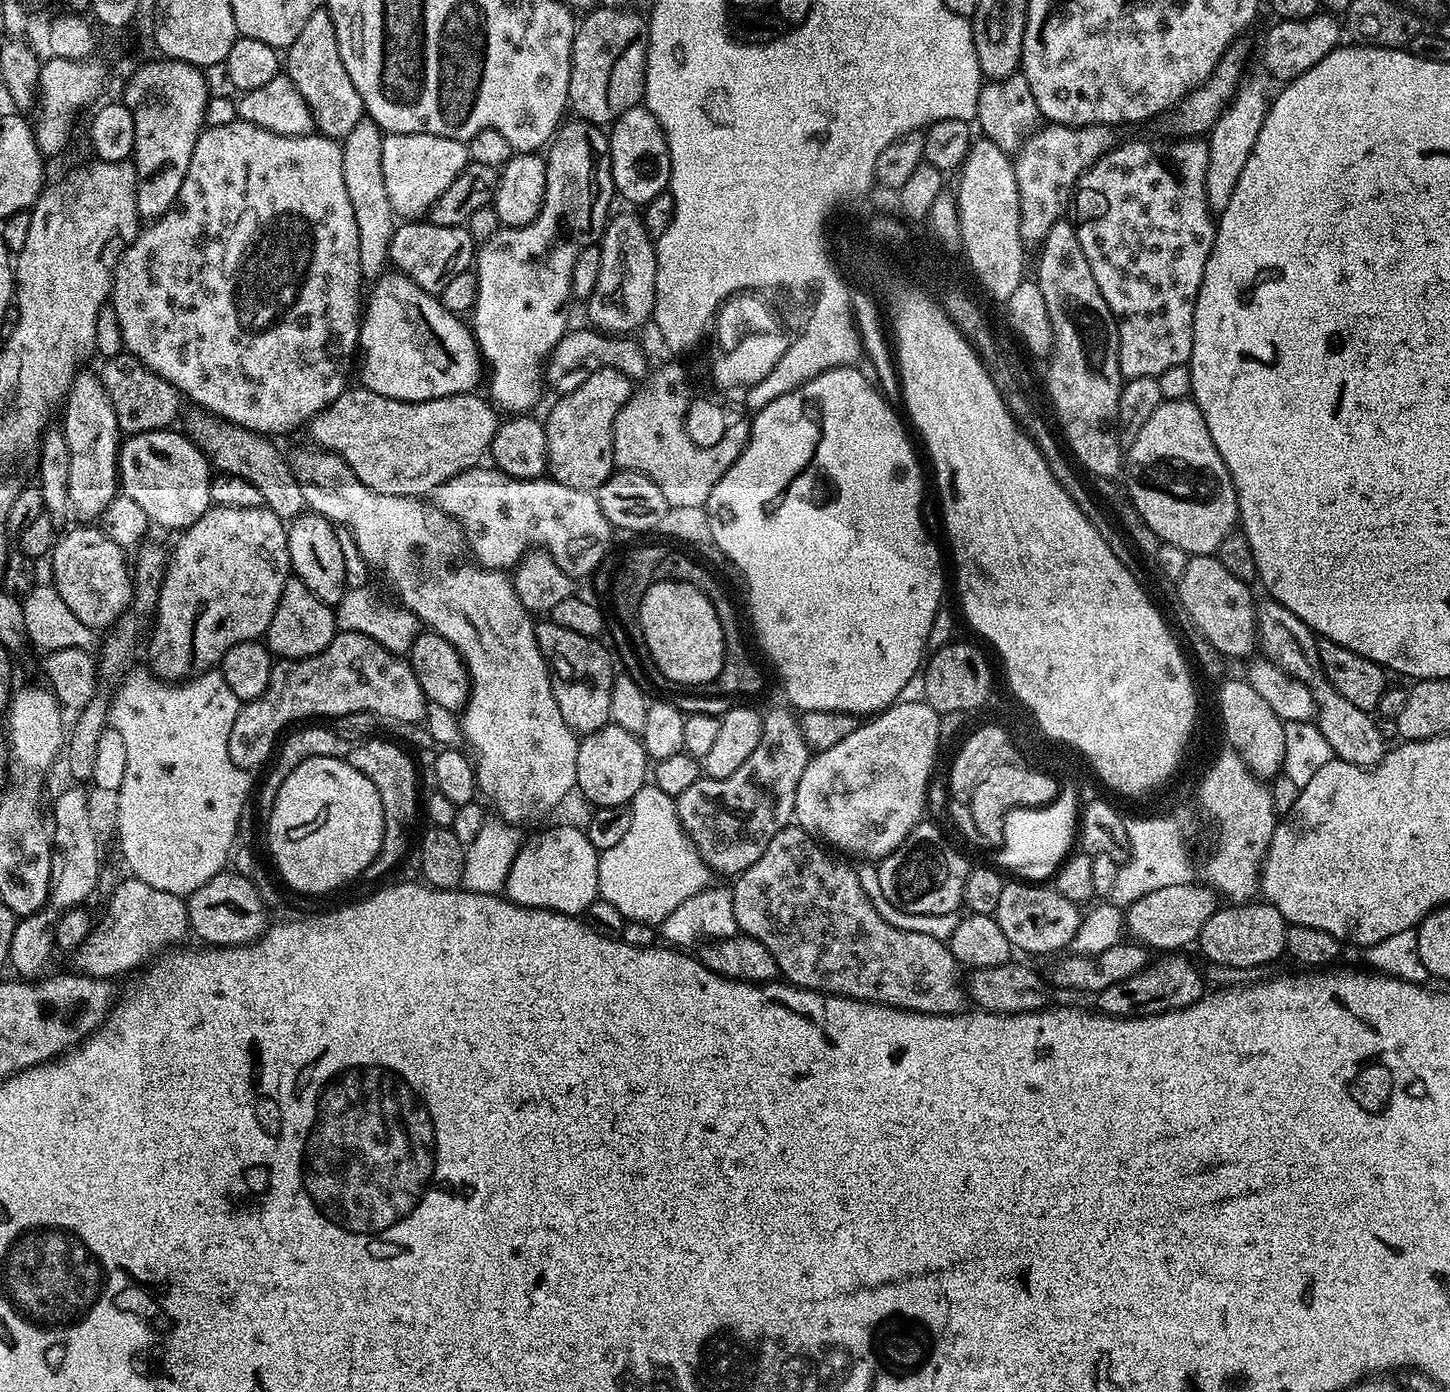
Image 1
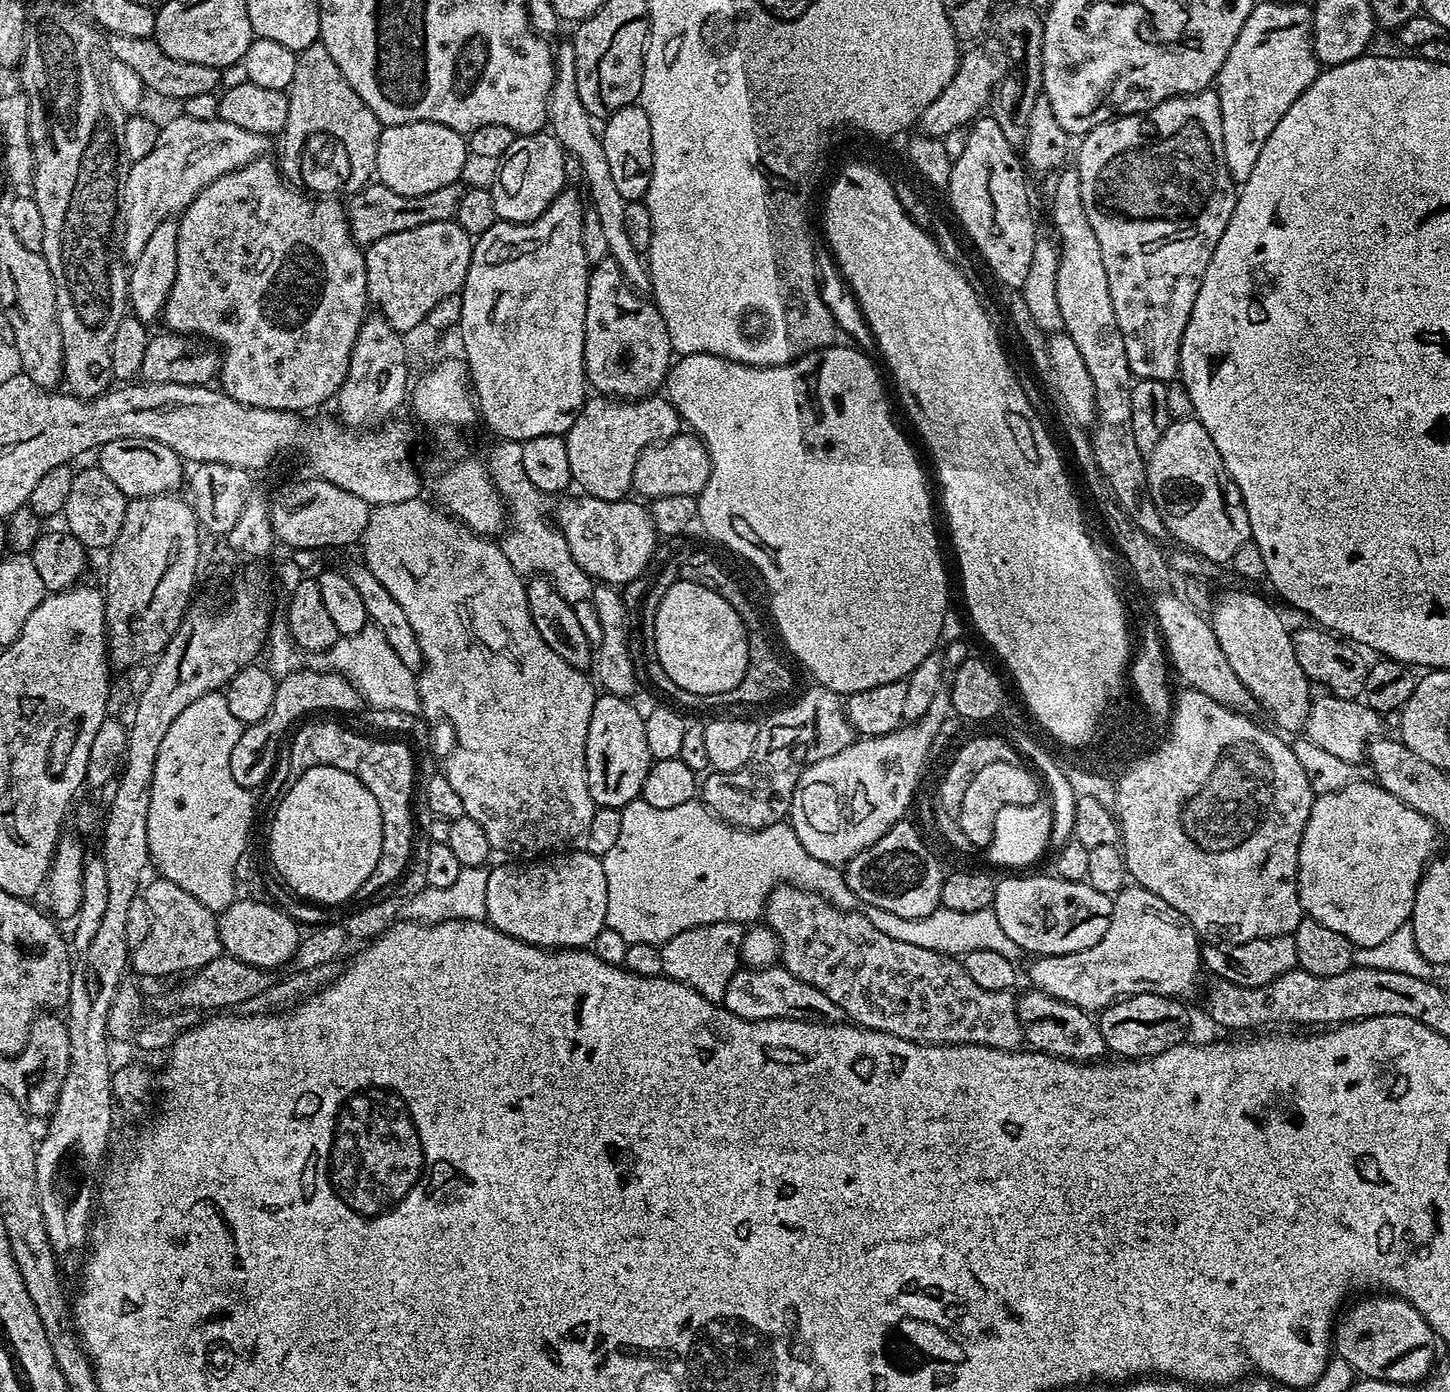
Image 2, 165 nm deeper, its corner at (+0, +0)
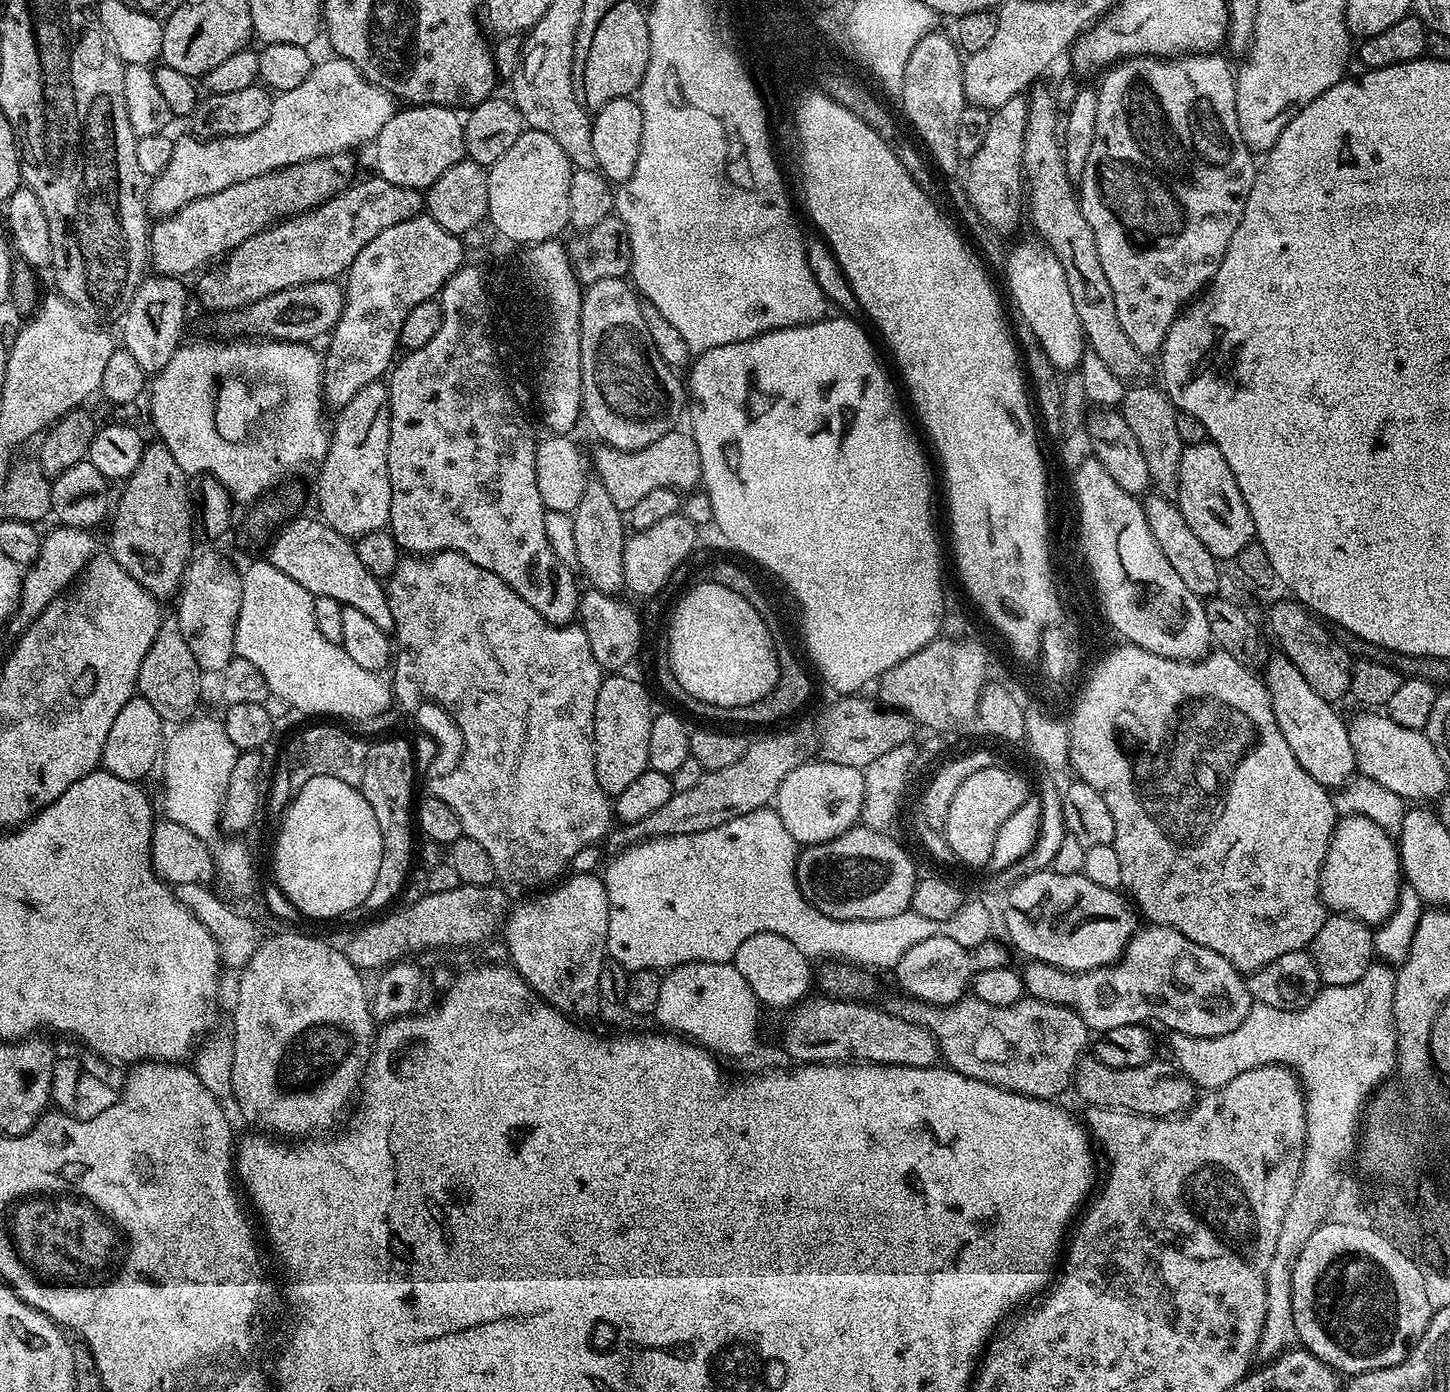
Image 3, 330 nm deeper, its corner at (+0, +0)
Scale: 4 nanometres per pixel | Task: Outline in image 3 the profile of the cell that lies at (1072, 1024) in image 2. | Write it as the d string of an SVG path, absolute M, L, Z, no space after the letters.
M1085 1058L1080 1061L1076 1068L1074 1077L1074 1092L1081 1096L1085 1105L1094 1108L1113 1108L1123 1112L1137 1112L1143 1116L1162 1116L1165 1118L1176 1118L1187 1113L1192 1108L1198 1096L1198 1088L1189 1080L1175 1063L1168 1060L1153 1058L1149 1064L1134 1066L1133 1068L1111 1068L1106 1066L1101 1060L1095 1058Z

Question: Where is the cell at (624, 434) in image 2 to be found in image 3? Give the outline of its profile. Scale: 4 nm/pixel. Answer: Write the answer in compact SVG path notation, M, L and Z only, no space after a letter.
M680 431L667 432L662 438L658 438L658 442L650 442L650 446L637 452L623 452L617 448L600 446L600 449L590 456L594 465L595 479L600 480L602 486L606 486L607 493L621 514L627 514L630 506L642 502L642 498L646 498L650 490L659 488L692 490L701 483L702 458L698 454L696 440L687 431Z

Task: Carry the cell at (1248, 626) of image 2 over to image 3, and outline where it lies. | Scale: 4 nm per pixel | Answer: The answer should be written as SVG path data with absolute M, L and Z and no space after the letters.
M1276 654L1271 660L1272 657L1263 665L1262 679L1268 687L1274 716L1278 718L1278 730L1282 730L1282 738L1286 738L1294 758L1298 758L1298 766L1302 766L1314 782L1326 789L1345 787L1357 771L1349 725L1332 709L1335 707L1329 701L1310 690L1310 682L1298 674L1298 666L1294 666L1294 662L1287 660L1283 654Z

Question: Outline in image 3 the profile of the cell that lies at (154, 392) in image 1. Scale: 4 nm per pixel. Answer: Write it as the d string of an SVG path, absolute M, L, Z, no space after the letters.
M319 280L309 284L299 284L281 292L270 294L266 298L254 301L243 309L242 316L248 324L252 324L251 335L256 338L267 338L277 341L316 342L316 339L327 337L335 328L338 318L344 309L344 289L336 280Z

